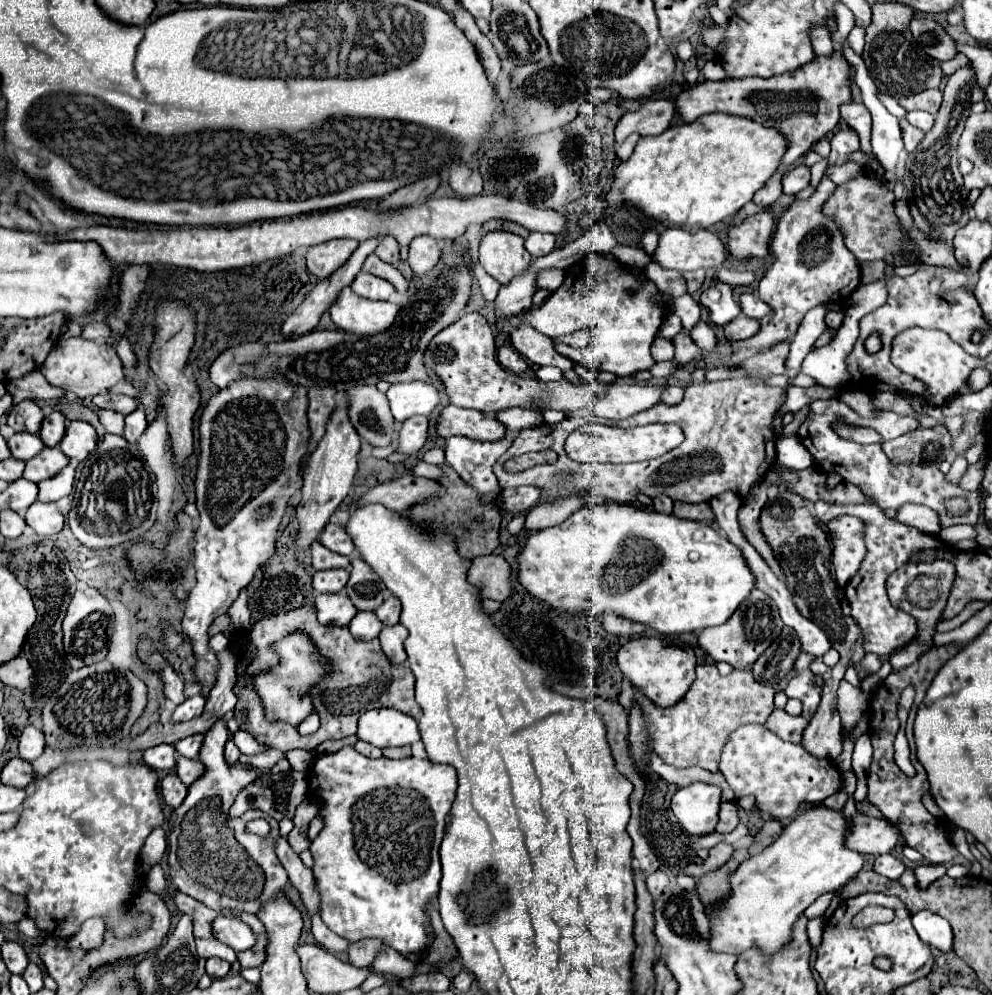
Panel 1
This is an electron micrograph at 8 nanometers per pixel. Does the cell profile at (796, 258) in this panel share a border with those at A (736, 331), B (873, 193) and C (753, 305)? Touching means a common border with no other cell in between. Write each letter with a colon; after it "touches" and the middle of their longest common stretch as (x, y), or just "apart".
A: touches (749, 337)
B: touches (840, 228)
C: touches (766, 303)

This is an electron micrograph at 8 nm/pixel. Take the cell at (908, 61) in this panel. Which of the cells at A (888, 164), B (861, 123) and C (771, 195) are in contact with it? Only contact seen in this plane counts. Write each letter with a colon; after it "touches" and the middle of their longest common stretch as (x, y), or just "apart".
A: touches (868, 74)
B: apart
C: apart

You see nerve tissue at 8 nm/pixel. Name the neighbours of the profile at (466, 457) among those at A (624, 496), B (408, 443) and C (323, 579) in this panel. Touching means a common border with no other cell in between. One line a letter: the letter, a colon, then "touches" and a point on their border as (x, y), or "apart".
A: touches (496, 460)
B: apart
C: apart

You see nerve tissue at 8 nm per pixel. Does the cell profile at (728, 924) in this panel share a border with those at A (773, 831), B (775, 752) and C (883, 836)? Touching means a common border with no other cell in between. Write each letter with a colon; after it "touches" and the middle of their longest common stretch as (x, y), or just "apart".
A: touches (775, 839)
B: touches (812, 804)
C: touches (849, 833)

